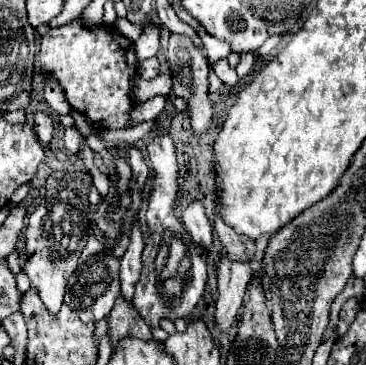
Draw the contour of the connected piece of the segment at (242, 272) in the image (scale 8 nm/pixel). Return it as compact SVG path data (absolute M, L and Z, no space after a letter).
M228 254L218 262L218 292L216 322L222 332L228 332L236 322L238 310L242 308L244 294L252 280L252 268L248 260L232 260Z

